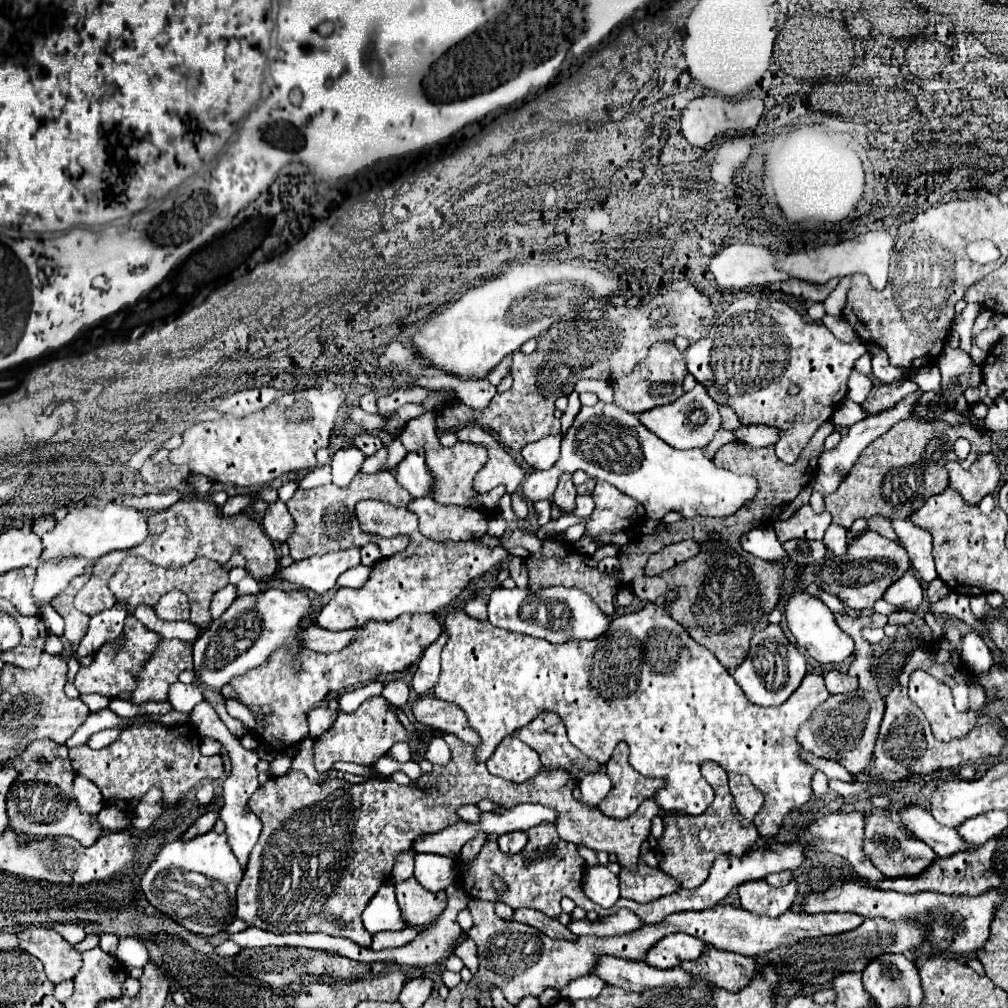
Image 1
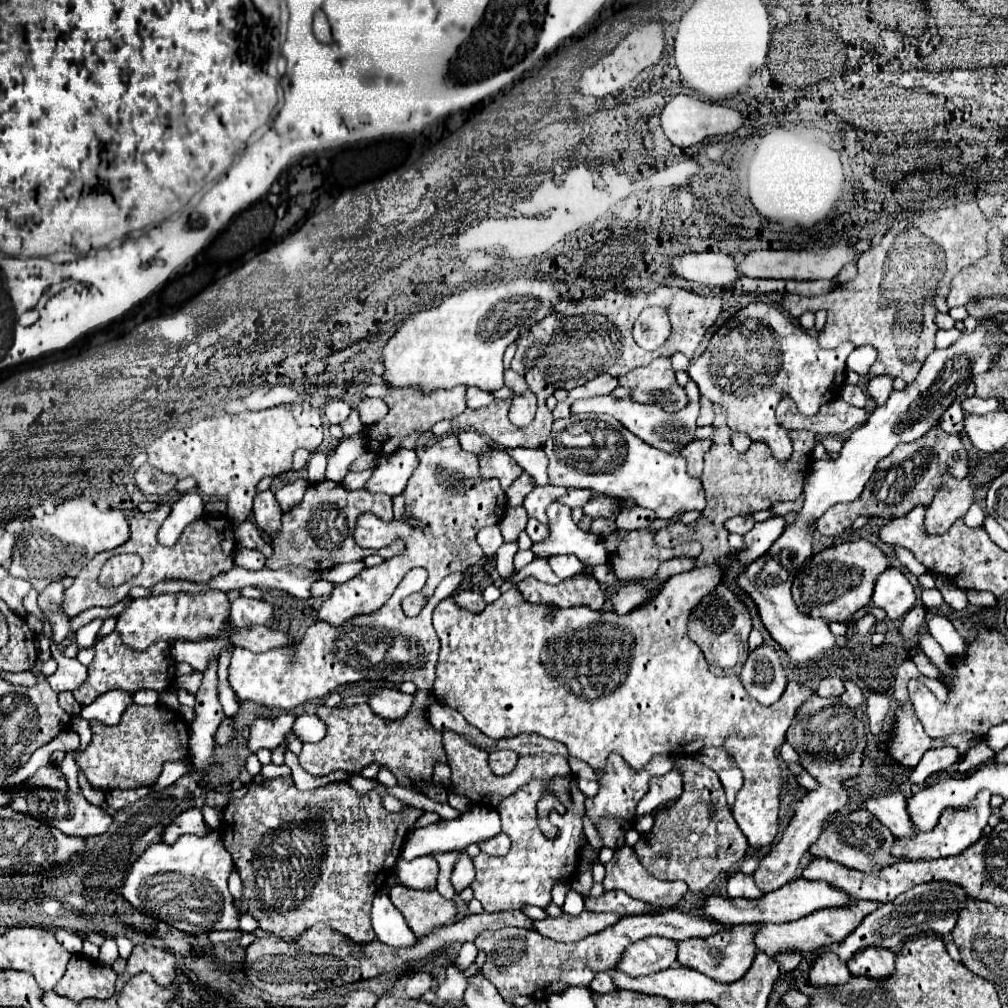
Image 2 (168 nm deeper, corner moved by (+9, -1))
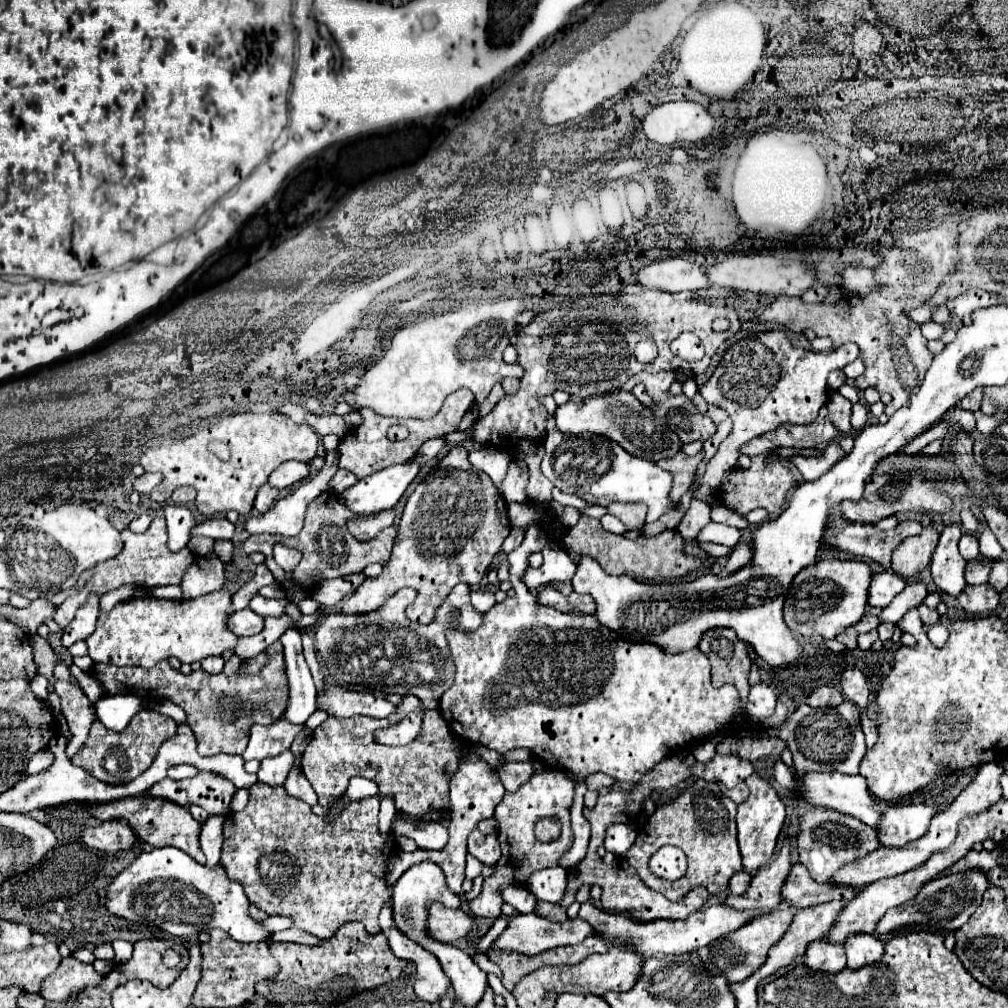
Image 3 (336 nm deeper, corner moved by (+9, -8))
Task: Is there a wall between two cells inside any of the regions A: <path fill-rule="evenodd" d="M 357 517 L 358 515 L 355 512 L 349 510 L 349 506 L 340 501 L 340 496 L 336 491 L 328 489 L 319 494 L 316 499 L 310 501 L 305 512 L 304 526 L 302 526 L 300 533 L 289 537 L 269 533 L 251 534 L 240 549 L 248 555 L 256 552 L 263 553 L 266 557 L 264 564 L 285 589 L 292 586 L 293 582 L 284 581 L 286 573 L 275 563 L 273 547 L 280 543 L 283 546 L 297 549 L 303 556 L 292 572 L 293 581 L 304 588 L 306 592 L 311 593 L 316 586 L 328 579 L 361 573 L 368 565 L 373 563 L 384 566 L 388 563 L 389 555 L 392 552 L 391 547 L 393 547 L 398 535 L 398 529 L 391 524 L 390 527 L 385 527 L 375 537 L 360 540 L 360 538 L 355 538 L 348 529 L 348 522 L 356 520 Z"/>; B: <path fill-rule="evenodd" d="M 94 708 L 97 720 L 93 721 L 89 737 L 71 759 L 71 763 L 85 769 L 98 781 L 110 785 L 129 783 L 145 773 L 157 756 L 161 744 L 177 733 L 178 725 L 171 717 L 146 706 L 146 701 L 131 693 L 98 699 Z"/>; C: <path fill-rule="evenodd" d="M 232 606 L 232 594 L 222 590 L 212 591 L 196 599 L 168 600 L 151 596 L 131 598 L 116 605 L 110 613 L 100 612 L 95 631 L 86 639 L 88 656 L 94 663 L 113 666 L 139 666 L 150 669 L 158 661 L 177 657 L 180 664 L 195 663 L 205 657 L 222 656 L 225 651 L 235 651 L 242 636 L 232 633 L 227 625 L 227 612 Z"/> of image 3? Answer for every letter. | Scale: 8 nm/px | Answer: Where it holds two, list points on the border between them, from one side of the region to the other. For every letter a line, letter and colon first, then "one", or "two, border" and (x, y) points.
A: one
B: two, border (146, 706), (118, 732), (106, 728), (97, 720)
C: one

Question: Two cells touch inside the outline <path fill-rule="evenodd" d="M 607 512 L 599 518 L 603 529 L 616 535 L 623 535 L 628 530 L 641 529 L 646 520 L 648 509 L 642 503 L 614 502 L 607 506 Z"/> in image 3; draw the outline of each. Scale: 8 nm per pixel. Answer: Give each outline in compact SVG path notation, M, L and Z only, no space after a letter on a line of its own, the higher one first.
M614 502L607 506L607 512L622 521L628 530L641 529L646 520L648 509L642 503Z
M605 512L601 518L599 518L603 529L610 533L616 533L616 535L623 535L628 531L625 525L622 525L622 521L614 517L609 512Z

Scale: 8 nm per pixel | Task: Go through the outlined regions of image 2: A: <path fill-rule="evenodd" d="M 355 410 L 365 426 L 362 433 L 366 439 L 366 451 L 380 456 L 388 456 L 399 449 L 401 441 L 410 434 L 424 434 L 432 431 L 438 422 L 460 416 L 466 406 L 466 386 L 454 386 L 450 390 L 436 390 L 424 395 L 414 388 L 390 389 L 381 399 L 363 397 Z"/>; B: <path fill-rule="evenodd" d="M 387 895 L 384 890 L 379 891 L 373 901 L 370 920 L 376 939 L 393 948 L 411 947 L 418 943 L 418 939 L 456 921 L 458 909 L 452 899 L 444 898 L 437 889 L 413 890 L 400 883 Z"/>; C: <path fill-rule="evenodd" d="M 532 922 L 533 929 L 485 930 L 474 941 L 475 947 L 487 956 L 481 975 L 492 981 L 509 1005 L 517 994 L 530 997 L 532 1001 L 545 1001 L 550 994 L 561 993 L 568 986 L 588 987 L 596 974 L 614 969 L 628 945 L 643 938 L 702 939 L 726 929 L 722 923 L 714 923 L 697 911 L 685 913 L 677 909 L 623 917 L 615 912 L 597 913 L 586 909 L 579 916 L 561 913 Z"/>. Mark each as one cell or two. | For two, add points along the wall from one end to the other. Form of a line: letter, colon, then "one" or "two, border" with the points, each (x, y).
A: two, border (380, 399), (387, 408), (387, 413), (381, 419), (365, 428)
B: two, border (390, 895), (390, 901), (404, 918), (409, 929), (417, 939)
C: two, border (622, 917), (603, 929), (572, 942), (556, 941), (550, 937), (544, 937), (533, 929)

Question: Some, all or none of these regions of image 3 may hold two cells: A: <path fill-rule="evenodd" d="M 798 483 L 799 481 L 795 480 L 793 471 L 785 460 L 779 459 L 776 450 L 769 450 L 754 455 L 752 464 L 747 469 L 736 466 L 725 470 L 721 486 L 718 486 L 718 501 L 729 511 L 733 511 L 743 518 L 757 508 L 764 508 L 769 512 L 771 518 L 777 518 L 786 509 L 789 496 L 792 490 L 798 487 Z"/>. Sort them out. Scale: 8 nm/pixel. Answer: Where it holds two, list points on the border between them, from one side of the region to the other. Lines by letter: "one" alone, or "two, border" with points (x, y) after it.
A: one

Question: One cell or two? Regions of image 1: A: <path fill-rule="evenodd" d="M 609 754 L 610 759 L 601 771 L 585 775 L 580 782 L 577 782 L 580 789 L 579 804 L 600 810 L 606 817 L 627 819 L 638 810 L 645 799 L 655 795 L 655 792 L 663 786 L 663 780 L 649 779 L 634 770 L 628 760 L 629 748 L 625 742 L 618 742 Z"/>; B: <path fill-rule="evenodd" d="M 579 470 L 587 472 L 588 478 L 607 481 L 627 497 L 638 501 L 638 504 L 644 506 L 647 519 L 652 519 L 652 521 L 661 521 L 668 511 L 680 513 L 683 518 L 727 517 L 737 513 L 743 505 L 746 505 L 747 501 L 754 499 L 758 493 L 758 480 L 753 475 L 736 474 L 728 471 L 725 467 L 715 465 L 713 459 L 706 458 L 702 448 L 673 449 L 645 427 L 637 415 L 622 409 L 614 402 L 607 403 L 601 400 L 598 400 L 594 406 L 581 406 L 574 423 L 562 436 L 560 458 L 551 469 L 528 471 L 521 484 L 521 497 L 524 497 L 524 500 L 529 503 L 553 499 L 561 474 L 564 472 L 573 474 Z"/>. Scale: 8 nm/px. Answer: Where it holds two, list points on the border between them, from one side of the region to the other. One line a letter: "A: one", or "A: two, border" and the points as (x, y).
A: two, border (603, 768), (611, 782), (611, 789), (596, 808)
B: one

